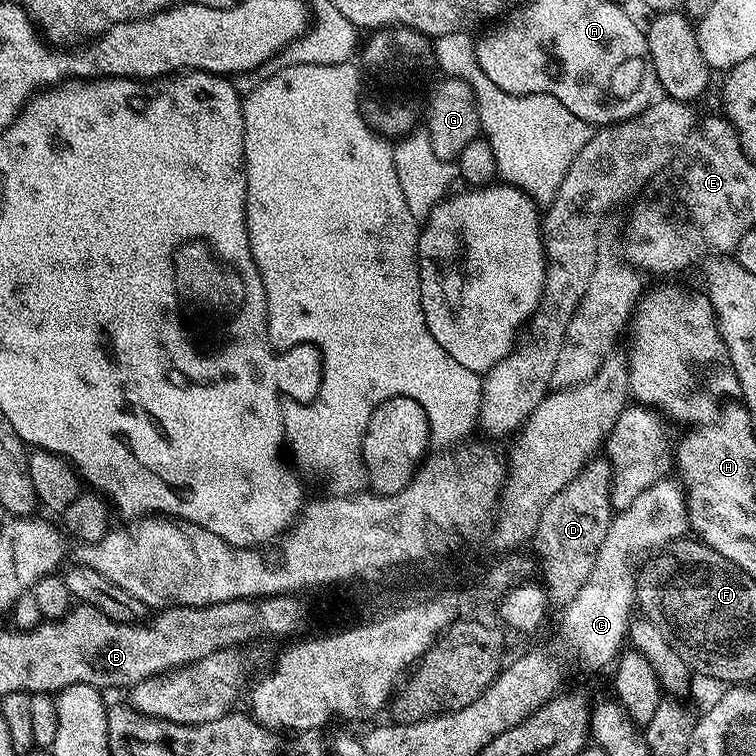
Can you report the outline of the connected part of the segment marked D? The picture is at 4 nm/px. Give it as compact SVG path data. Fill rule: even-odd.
M593 458L585 464L584 468L572 478L569 484L556 489L555 494L546 502L538 521L538 528L534 537L536 548L544 559L540 568L544 571L543 587L548 593L548 599L553 605L567 606L582 589L595 565L599 546L606 537L607 528L612 522L614 509L612 506L613 466L607 459Z

